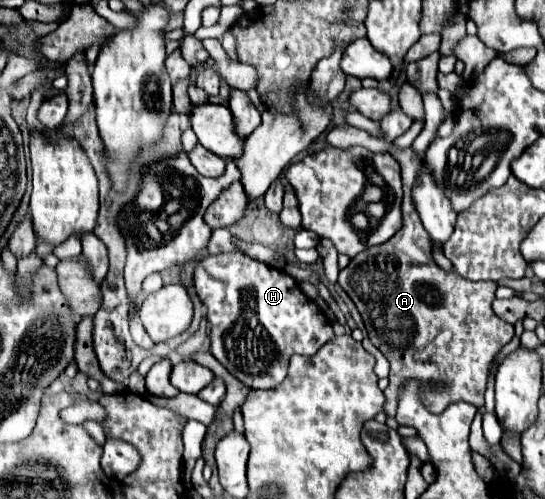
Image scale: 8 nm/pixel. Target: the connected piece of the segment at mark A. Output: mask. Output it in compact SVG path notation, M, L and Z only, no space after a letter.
M351 125L333 127L327 133L327 141L333 147L335 145L337 147L363 145L365 149L371 149L371 151L387 151L387 153L393 153L401 165L401 175L403 175L403 227L401 227L401 231L397 231L397 235L393 235L393 239L385 241L383 245L369 247L361 255L355 255L351 259L351 263L339 271L339 285L345 289L345 293L357 305L357 309L365 321L365 329L369 333L371 343L375 347L379 347L381 353L391 363L389 387L385 389L385 399L387 399L385 407L383 407L385 415L395 417L397 395L399 395L399 389L405 383L405 379L421 379L421 381L435 379L435 381L445 383L443 393L429 393L425 397L425 407L435 415L443 413L451 403L457 403L457 401L465 401L475 407L483 407L483 395L485 395L485 387L487 387L491 361L493 361L495 353L501 351L501 347L513 339L513 325L499 319L491 309L491 303L495 299L495 289L497 289L497 285L493 281L469 281L457 273L443 271L433 261L429 237L425 235L425 229L423 229L417 209L413 205L413 187L415 187L415 181L421 171L421 155L413 147L403 149L403 151L397 151L393 145L385 147L385 143L381 143L377 137L369 135L363 129L351 127Z

